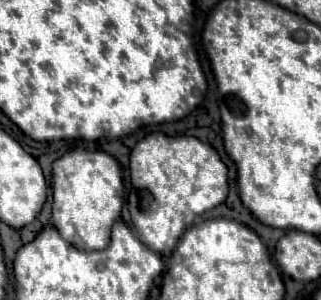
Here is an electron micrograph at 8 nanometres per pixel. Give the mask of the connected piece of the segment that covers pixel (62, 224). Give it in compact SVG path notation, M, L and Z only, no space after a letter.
M70 150L52 166L52 224L78 250L104 250L110 242L110 228L120 218L124 202L124 184L120 164L114 156L102 150Z

